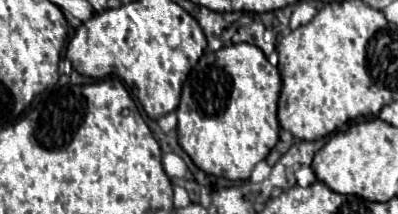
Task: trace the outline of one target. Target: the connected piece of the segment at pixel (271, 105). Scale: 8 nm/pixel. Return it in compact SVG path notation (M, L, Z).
M237 43L221 47L215 53L205 53L197 65L191 69L181 103L177 107L177 137L181 149L191 157L191 161L205 173L215 177L225 177L229 181L247 181L253 167L263 161L269 151L279 141L279 121L277 121L277 101L281 91L281 75L273 67L263 51L249 43Z

